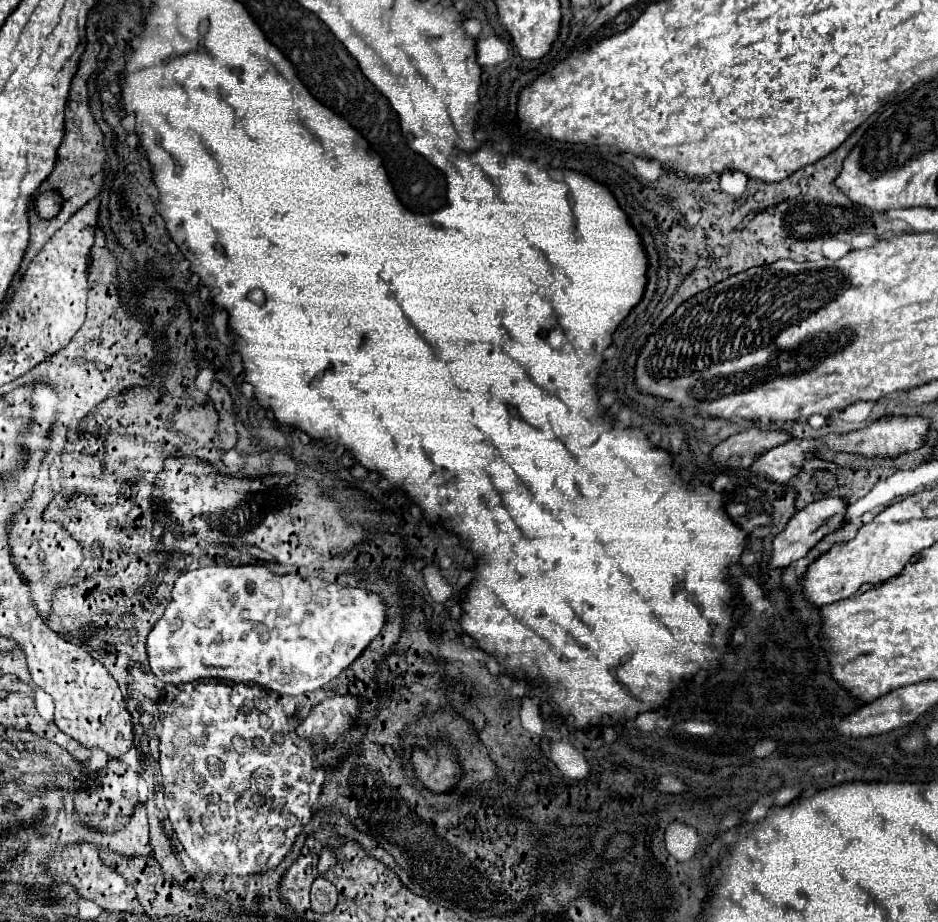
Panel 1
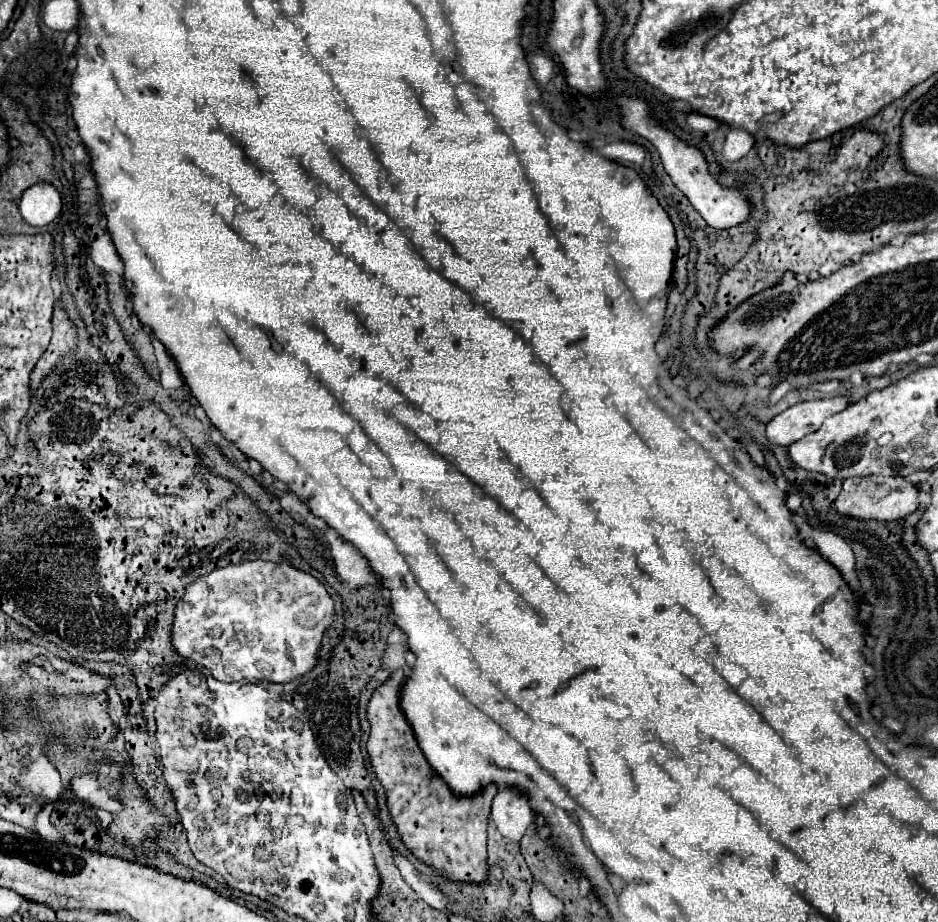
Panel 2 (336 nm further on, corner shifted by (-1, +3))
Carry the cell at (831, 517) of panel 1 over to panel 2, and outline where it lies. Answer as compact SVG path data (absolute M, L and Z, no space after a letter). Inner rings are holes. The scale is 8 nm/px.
M870 475L870 477L850 477L844 481L842 493L834 503L836 511L860 517L860 519L878 519L878 521L896 521L904 519L920 507L920 491L918 485L908 483L902 477L884 477L884 475Z

